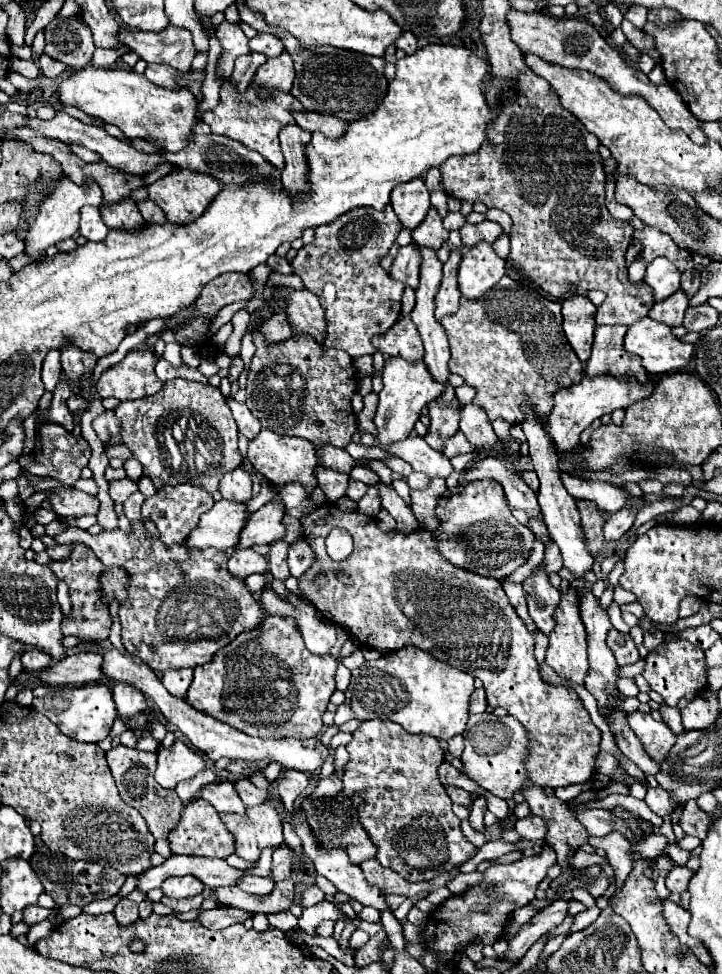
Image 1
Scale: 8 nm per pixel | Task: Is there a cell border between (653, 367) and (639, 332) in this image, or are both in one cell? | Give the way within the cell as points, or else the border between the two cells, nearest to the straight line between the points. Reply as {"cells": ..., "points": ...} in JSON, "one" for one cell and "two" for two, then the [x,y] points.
{"cells":"one","points":[[666,359]]}

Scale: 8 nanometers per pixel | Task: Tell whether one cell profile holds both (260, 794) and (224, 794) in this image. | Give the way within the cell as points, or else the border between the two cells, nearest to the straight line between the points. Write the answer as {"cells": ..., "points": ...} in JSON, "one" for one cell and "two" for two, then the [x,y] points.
{"cells":"two","points":[[233,782],[234,789],[236,790],[238,797],[240,797],[242,803],[244,803],[245,806],[247,806]]}

